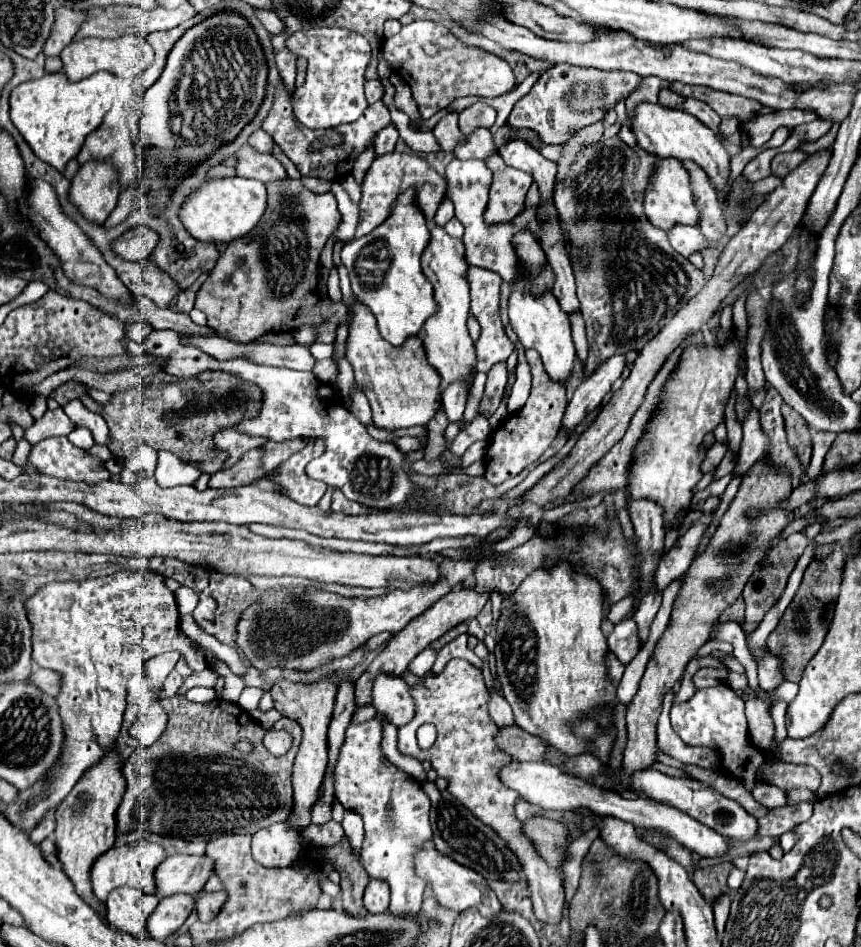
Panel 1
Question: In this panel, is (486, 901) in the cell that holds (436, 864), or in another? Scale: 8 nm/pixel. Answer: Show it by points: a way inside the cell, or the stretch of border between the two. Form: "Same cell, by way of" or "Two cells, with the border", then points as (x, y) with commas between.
Same cell, by way of (465, 875), (480, 882)

